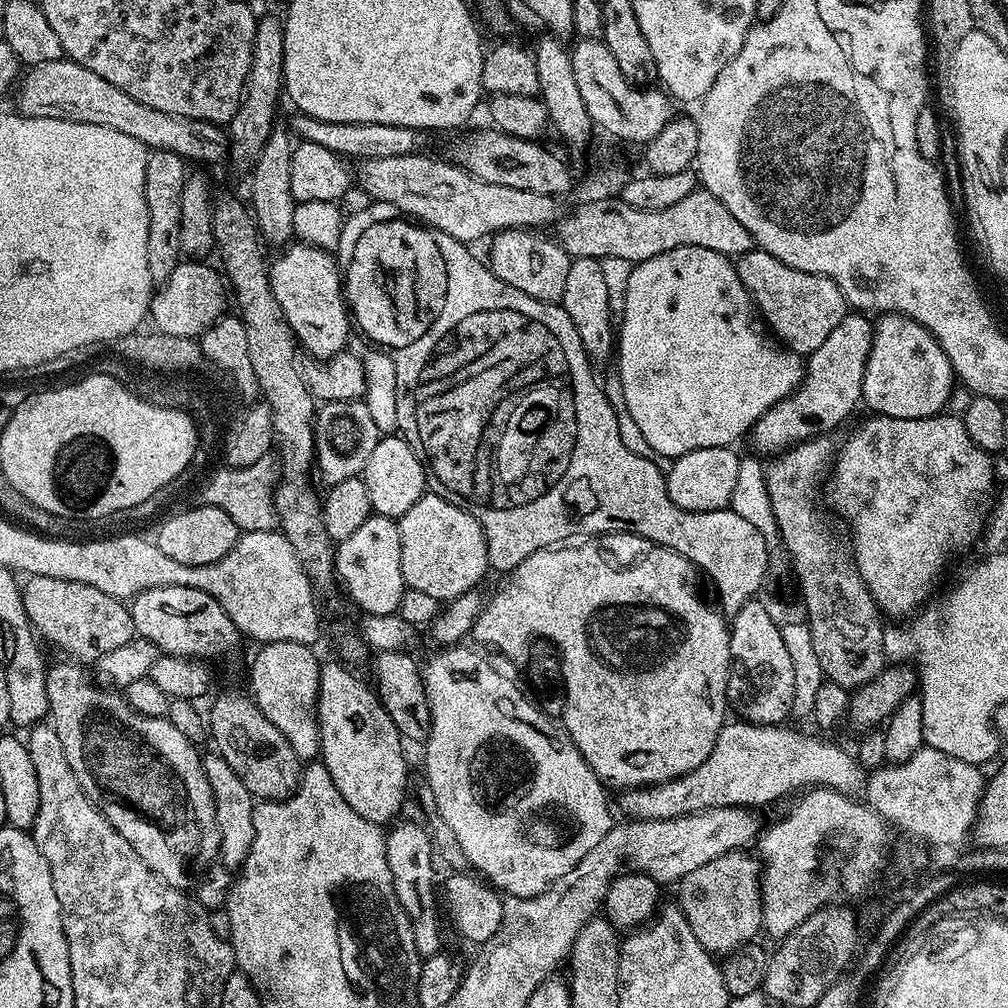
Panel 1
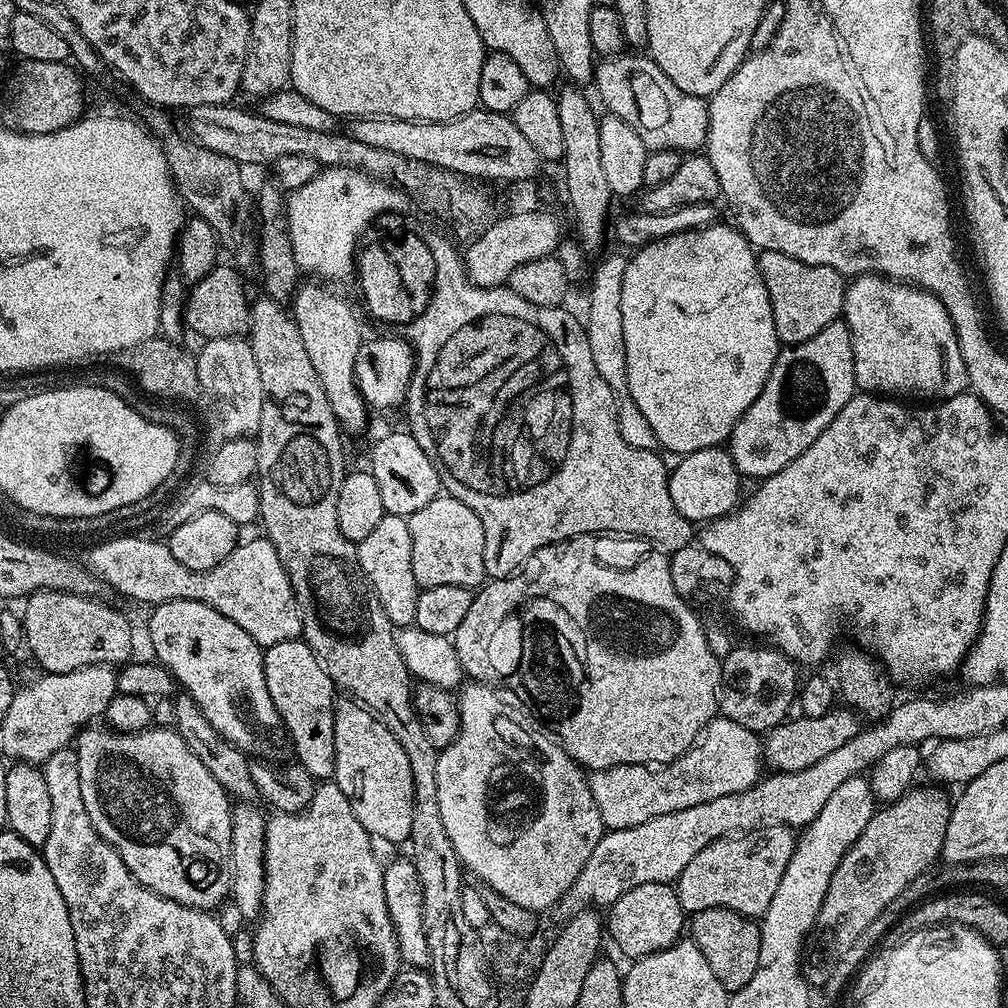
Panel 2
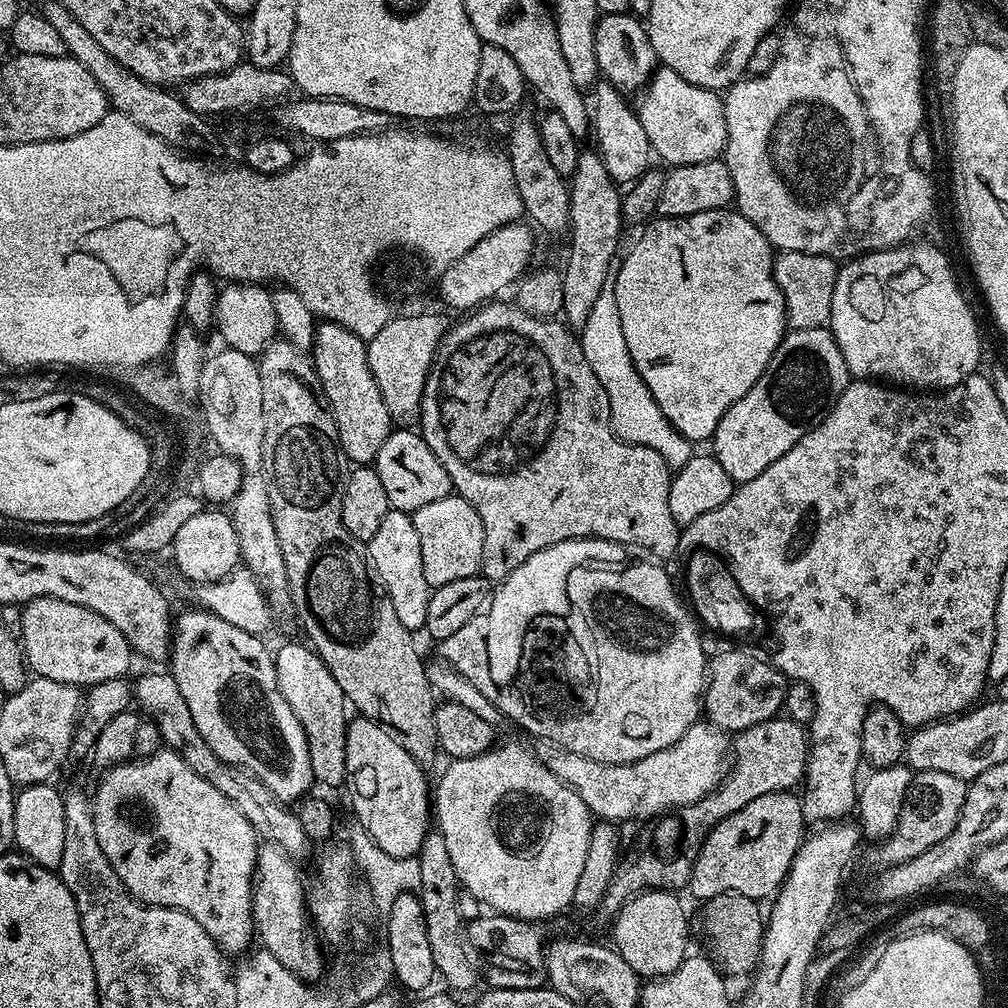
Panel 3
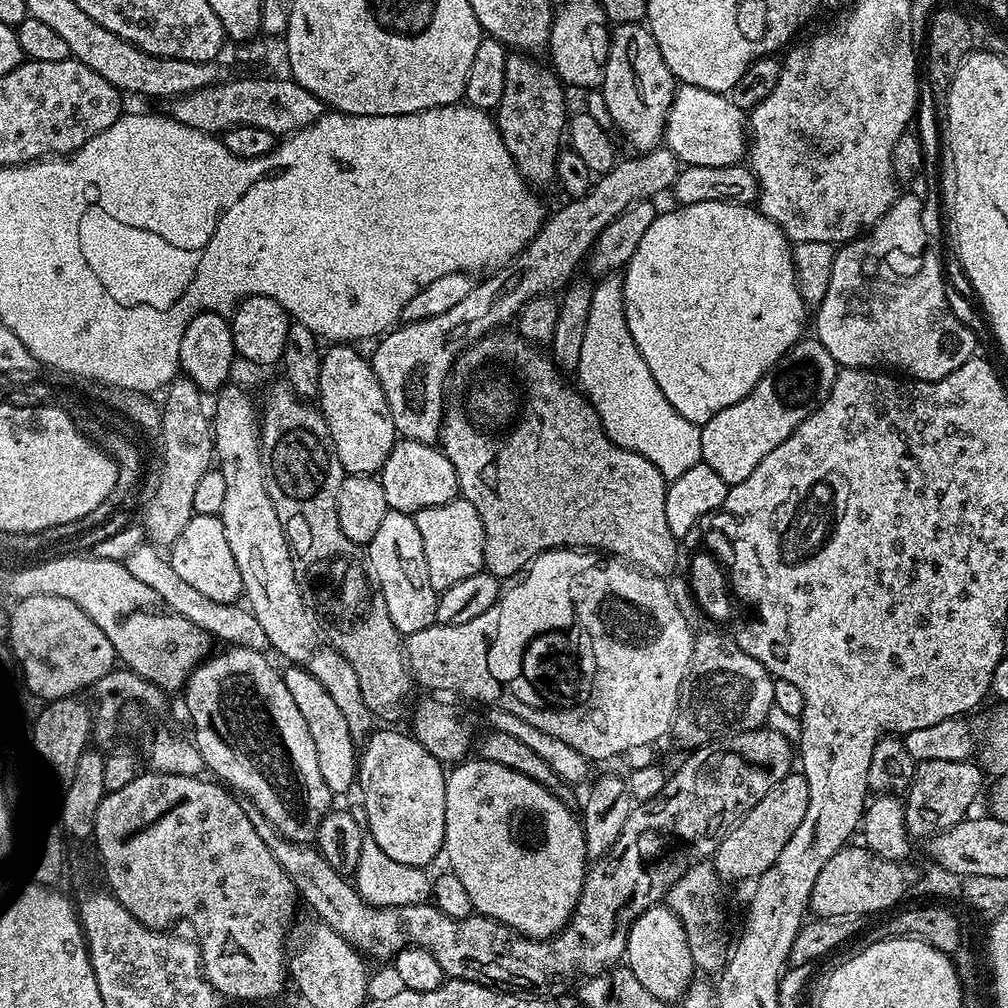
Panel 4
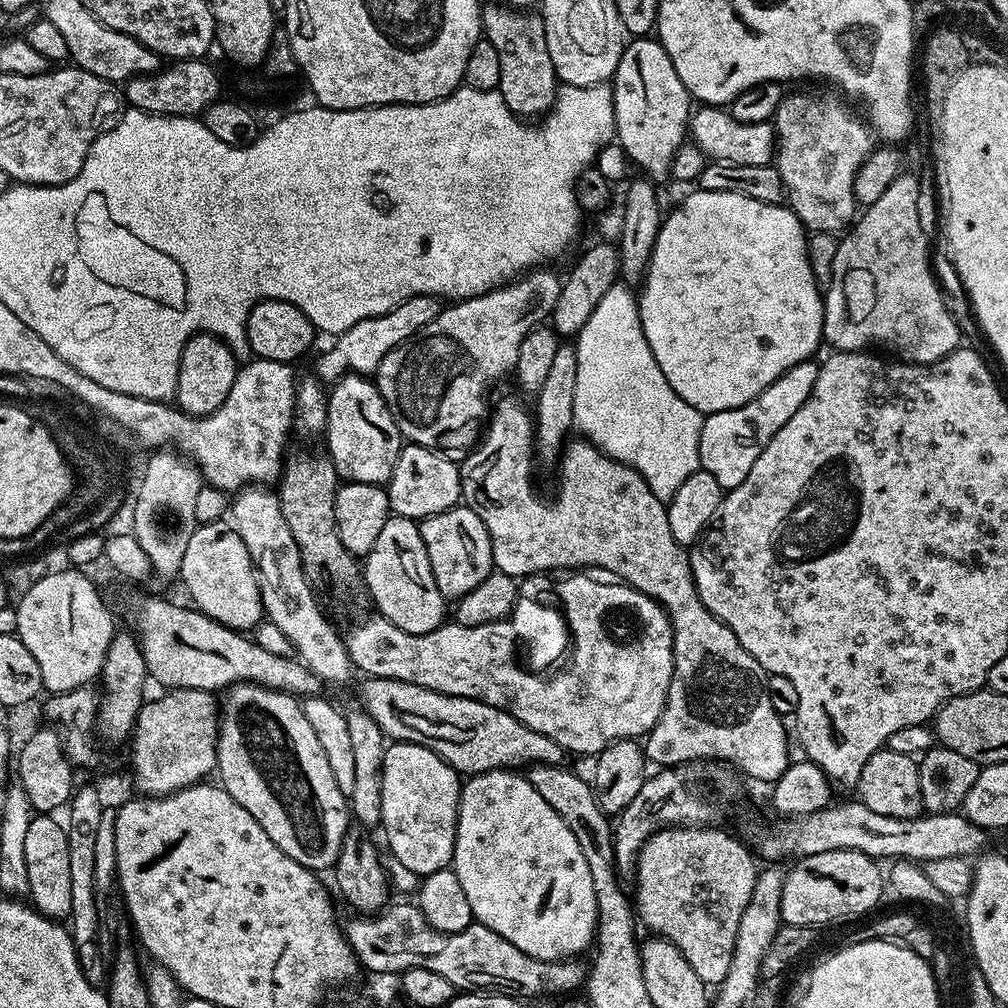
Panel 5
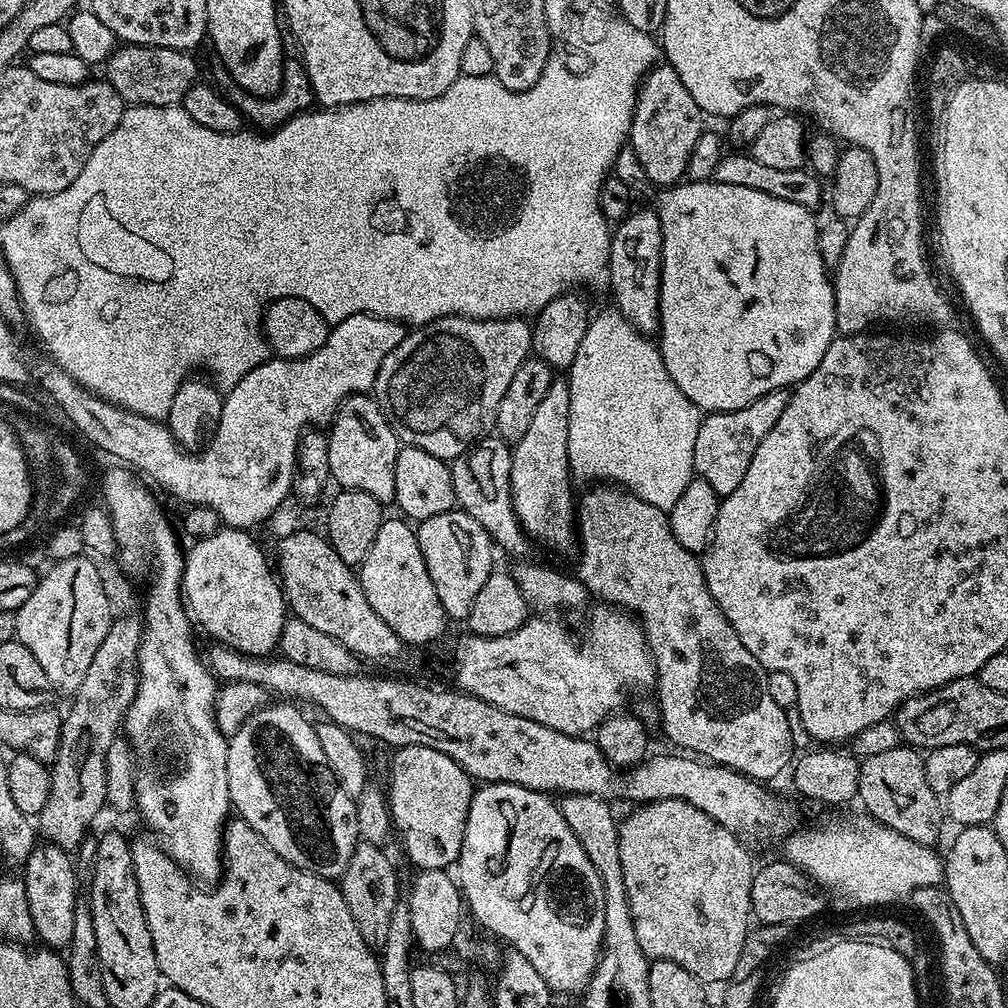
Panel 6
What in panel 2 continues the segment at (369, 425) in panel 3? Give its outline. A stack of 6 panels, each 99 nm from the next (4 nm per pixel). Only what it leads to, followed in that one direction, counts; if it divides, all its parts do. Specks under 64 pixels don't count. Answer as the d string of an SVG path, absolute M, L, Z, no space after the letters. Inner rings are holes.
M324 282L301 283L296 289L295 296L290 301L290 315L296 321L298 334L302 334L302 342L306 346L306 355L310 357L310 363L314 365L314 374L318 374L318 382L330 402L330 410L334 414L336 423L345 433L360 432L368 424L370 409L364 402L364 398L356 385L354 374L354 362L358 358L358 350L362 343L360 336L360 324L356 321L356 312L336 292L331 292L329 285Z

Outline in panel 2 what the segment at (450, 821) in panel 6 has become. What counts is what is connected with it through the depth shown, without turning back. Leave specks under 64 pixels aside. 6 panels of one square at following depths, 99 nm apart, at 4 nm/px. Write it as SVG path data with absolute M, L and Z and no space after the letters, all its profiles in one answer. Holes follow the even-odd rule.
M340 698L336 702L336 709L334 710L334 758L336 759L334 782L340 787L342 794L346 794L358 822L362 822L362 826L368 831L368 835L377 841L389 840L392 844L405 843L410 834L410 818L414 814L414 778L410 774L410 758L406 758L406 750L402 750L398 738L394 738L392 731L370 709L365 708L363 704L351 698Z

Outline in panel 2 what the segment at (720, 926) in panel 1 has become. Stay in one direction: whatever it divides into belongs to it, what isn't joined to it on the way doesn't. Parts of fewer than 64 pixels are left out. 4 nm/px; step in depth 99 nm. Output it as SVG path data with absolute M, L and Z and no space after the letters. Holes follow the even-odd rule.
M786 824L767 825L759 834L729 834L720 840L710 842L706 850L694 854L675 880L674 887L678 894L678 902L682 902L685 913L695 914L711 908L729 908L737 914L749 918L763 917L770 906L770 898L774 898L774 890L778 890L778 882L782 882L782 874L796 852L797 833Z

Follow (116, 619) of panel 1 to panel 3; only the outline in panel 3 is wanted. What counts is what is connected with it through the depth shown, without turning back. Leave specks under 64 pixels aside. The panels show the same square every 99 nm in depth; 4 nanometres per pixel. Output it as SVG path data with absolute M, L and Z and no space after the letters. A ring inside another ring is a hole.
M39 596L23 605L18 627L18 639L24 650L24 659L29 669L42 678L50 678L54 682L91 686L107 680L118 680L127 677L128 667L134 661L131 646L122 638L122 630L110 626L102 614L94 610L86 610L86 606L74 606L74 602L62 602L58 598Z

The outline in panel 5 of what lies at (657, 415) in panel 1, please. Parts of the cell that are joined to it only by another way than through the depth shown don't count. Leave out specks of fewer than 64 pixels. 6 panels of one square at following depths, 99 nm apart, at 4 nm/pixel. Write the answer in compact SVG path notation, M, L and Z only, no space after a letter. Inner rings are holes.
M718 190L692 191L696 192L690 193L669 216L667 213L663 217L652 256L648 260L648 270L638 292L638 303L642 330L646 334L646 342L650 342L654 362L658 362L658 370L666 374L666 382L674 386L674 394L678 394L682 402L690 402L694 410L707 414L730 410L750 402L750 398L762 394L762 390L766 390L766 386L770 386L774 378L786 374L790 366L798 366L798 362L813 359L824 340L824 297L821 285L817 284L814 278L814 270L810 270L809 233L803 222L792 213L791 208L783 203L758 202L754 198L746 198L746 194Z

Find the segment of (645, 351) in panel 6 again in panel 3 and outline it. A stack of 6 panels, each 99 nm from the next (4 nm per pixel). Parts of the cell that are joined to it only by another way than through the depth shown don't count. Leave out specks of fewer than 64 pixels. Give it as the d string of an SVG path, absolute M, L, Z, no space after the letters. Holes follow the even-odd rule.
M620 260L610 262L610 270L606 270L606 283L590 309L590 318L586 318L586 326L579 329L578 339L586 354L586 362L590 362L590 370L602 382L606 390L606 398L610 398L610 422L614 434L619 440L628 444L646 446L650 450L658 450L667 462L669 469L678 470L694 455L693 441L678 434L674 426L658 410L658 402L654 402L654 394L642 382L638 370L632 365L630 350L626 350L626 337L622 335L622 322L618 318L618 298L614 298L614 282L618 278Z

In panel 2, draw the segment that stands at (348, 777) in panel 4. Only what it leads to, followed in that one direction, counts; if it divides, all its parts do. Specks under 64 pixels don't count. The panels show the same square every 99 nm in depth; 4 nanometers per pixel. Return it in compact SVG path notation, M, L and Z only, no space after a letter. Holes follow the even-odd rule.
M304 639L278 642L263 649L266 690L278 706L284 728L288 732L290 752L295 763L301 764L313 781L328 782L335 777L334 758L334 710L338 699L338 689L326 670L318 662L314 650Z

